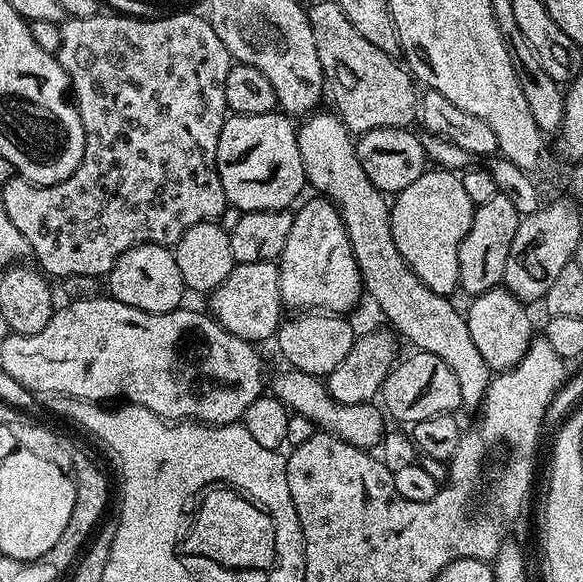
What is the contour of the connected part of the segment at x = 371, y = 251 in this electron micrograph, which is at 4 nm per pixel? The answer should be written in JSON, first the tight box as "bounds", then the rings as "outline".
{"bounds":[296,111,491,411],"outline":[[[313,111],[308,114],[304,118],[305,121],[303,123],[300,122],[296,126],[297,133],[297,141],[299,147],[299,153],[302,155],[303,167],[305,168],[305,180],[308,182],[310,186],[314,185],[317,188],[316,192],[325,197],[326,200],[332,202],[334,206],[336,206],[337,211],[341,217],[341,221],[344,223],[345,230],[348,233],[349,242],[352,245],[352,253],[355,255],[356,265],[360,269],[362,288],[364,292],[375,301],[376,305],[379,307],[380,311],[387,317],[388,321],[394,326],[391,326],[398,334],[402,333],[403,336],[406,337],[407,340],[413,344],[413,347],[416,347],[422,353],[430,353],[431,355],[439,355],[439,359],[443,359],[443,363],[447,363],[447,367],[451,367],[452,373],[455,375],[455,379],[459,379],[459,393],[461,395],[461,403],[462,406],[467,410],[473,409],[472,411],[480,410],[481,404],[483,403],[483,399],[487,395],[487,387],[489,386],[491,380],[491,370],[489,365],[483,359],[483,355],[479,355],[479,347],[475,347],[474,341],[471,340],[471,331],[467,327],[467,323],[465,322],[466,314],[464,312],[461,313],[456,309],[455,306],[452,305],[450,298],[446,296],[444,293],[436,293],[435,291],[431,291],[431,287],[427,287],[426,285],[418,279],[415,275],[415,271],[411,271],[411,267],[405,262],[402,257],[402,253],[395,245],[394,235],[391,231],[390,227],[390,217],[389,214],[391,212],[390,204],[386,199],[386,196],[379,192],[376,187],[371,183],[371,179],[367,179],[367,174],[363,172],[363,166],[359,164],[359,159],[357,158],[357,146],[355,144],[354,138],[351,136],[349,129],[346,125],[343,124],[340,117],[337,116],[336,112],[328,111],[329,113],[317,113],[321,111]]]}

